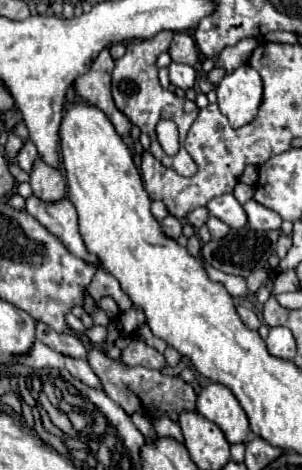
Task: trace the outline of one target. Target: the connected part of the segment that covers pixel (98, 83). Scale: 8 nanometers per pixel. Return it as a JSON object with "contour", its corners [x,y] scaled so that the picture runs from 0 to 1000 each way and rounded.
{"contour":[[[358,104],[331,109],[331,117],[311,126],[291,155],[265,160],[252,168],[252,202],[272,206],[285,219],[325,228],[351,240],[351,249],[371,257],[377,274],[397,291],[430,287],[437,262],[411,240],[397,240],[377,223],[377,211],[364,202],[364,160],[377,147],[377,126],[364,121]]]}

